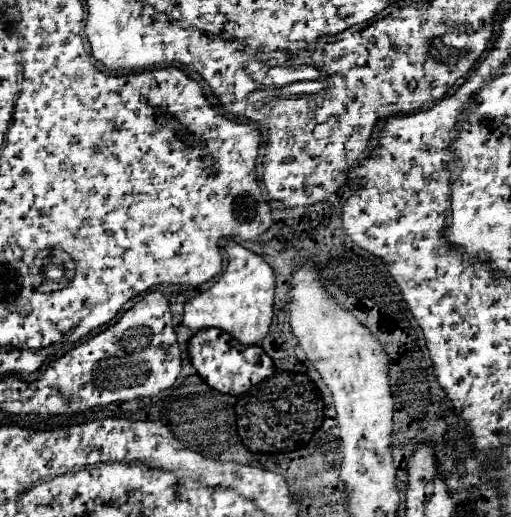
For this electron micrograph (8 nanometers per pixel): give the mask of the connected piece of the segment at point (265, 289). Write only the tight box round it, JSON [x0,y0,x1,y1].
[184,241,274,345]

